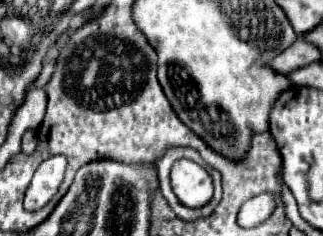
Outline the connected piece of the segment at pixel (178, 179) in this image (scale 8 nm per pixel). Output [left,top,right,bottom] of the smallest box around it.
[172,159,212,207]

